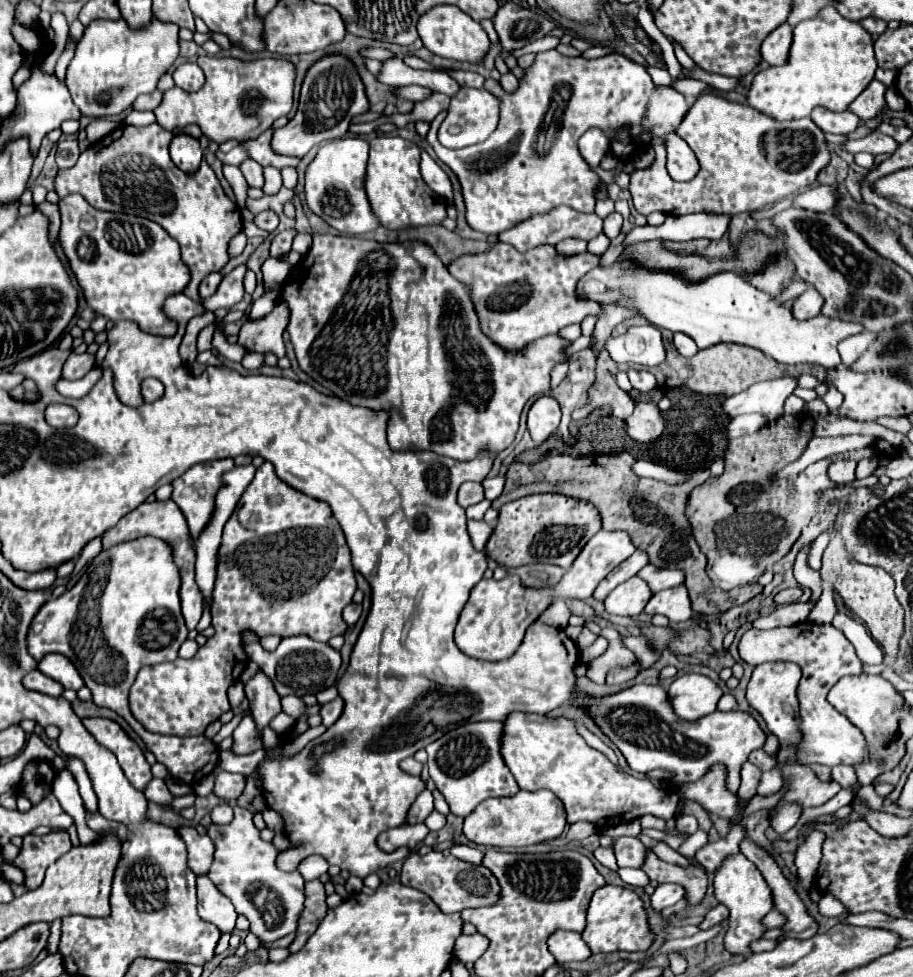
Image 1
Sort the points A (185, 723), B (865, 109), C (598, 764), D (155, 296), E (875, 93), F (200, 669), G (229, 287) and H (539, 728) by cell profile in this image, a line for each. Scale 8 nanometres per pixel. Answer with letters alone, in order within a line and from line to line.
A F
B E
C H
D
G

